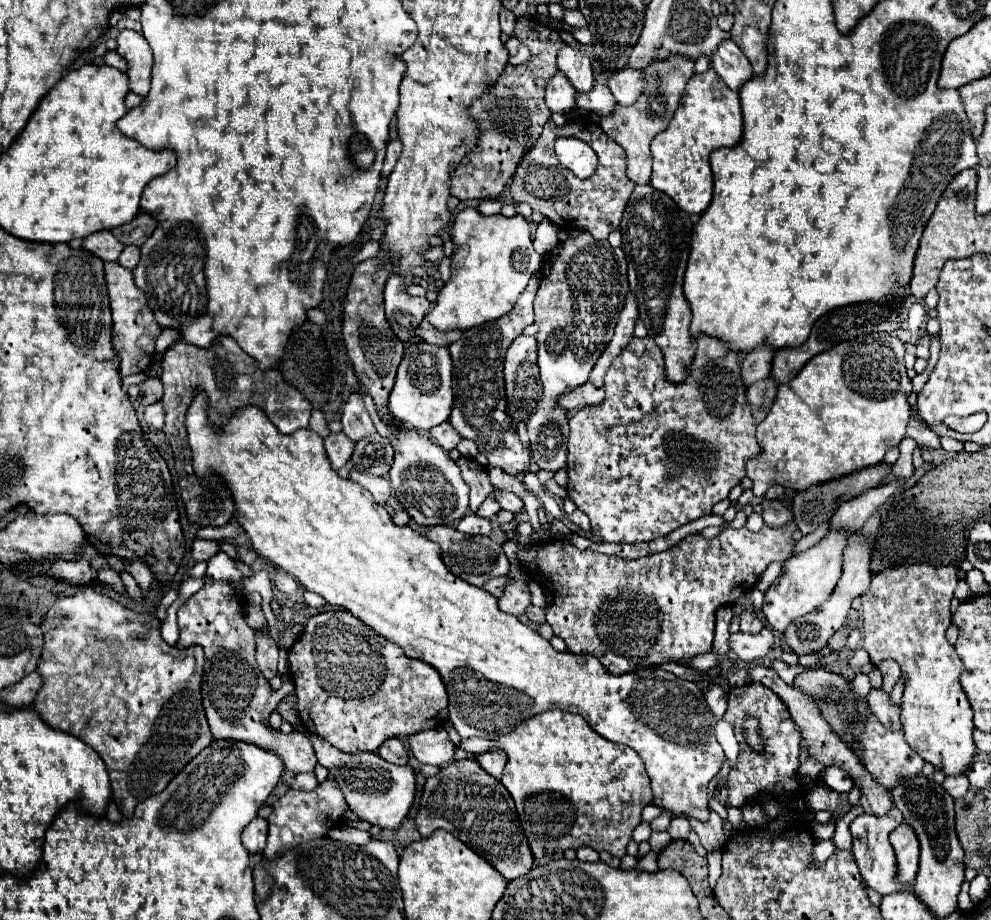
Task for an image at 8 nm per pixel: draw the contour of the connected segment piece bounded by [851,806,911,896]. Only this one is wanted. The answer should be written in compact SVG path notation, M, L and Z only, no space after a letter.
M893 806L885 816L873 816L873 814L861 814L851 822L851 834L853 834L853 854L857 860L857 866L861 870L863 882L867 888L879 892L881 896L901 892L901 890L911 890L911 884L901 884L897 880L897 858L893 852L893 846L889 842L889 832L895 830L901 824L903 816L901 812Z

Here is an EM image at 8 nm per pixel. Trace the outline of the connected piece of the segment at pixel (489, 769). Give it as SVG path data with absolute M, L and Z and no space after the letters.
M491 748L487 752L481 752L481 756L477 756L477 762L481 764L481 768L487 774L493 774L499 780L501 778L501 772L505 768L507 756L505 756L505 752L501 748Z

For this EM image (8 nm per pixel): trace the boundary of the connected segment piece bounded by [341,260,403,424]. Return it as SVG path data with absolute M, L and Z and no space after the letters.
M363 260L355 266L347 288L347 300L343 308L343 330L341 330L353 370L359 382L365 386L365 392L373 396L377 412L385 424L391 422L387 398L393 388L395 372L403 356L403 342L397 340L383 312L383 288L387 278L391 276L391 270L393 270L391 264L385 260Z

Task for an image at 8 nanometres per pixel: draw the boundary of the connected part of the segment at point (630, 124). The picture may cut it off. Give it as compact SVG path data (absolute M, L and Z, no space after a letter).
M669 56L665 62L655 62L649 68L645 68L645 82L647 88L643 96L633 104L633 106L621 106L617 104L615 110L607 116L599 116L599 126L603 132L613 138L627 154L627 176L635 184L649 184L651 180L651 142L653 138L663 132L671 118L673 112L679 106L679 100L683 96L687 80L693 76L693 60L685 56Z

